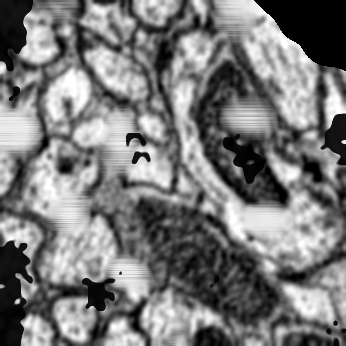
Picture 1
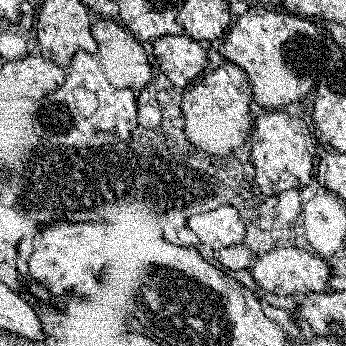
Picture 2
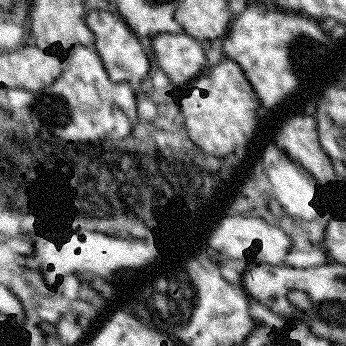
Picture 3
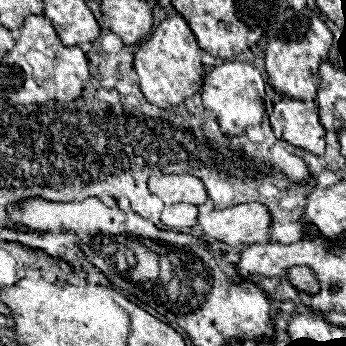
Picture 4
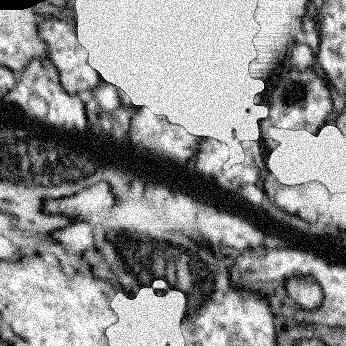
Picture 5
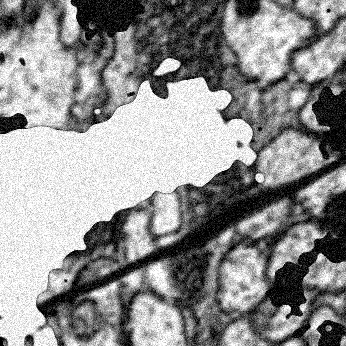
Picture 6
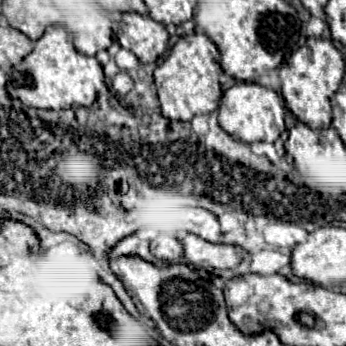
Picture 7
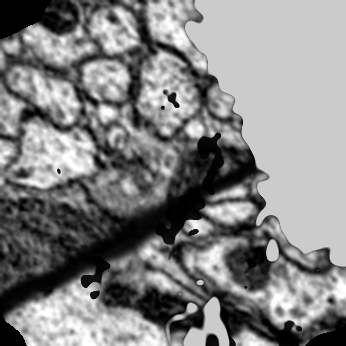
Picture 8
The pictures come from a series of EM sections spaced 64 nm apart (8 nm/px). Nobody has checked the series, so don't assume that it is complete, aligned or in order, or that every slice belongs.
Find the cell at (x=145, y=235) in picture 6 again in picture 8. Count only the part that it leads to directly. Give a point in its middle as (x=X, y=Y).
(x=233, y=213)

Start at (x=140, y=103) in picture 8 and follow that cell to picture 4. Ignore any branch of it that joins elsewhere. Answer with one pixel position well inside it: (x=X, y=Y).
(x=169, y=63)

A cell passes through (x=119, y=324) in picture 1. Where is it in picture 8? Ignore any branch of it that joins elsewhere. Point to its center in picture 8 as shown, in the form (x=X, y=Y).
(x=61, y=101)

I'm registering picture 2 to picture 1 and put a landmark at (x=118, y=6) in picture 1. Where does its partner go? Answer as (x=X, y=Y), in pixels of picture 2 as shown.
(x=342, y=328)

